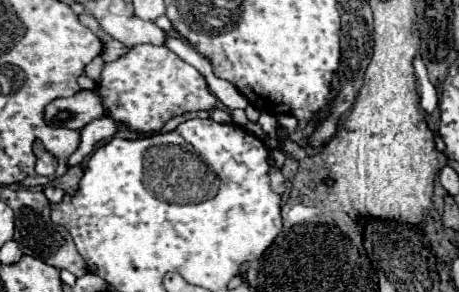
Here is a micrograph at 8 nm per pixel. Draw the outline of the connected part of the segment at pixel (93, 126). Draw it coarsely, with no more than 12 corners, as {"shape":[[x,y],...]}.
{"shape":[[110,117],[92,119],[80,129],[80,145],[68,159],[78,165],[92,147],[120,129]]}

